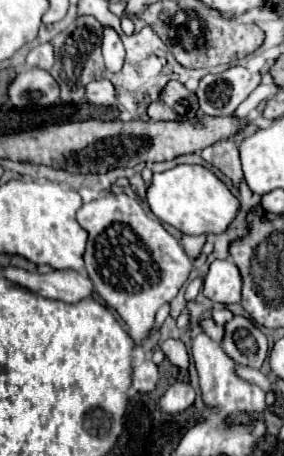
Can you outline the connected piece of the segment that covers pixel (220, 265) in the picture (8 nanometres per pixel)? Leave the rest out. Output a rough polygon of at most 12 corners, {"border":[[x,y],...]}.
{"border":[[230,259],[210,263],[204,295],[238,303],[242,277]]}

